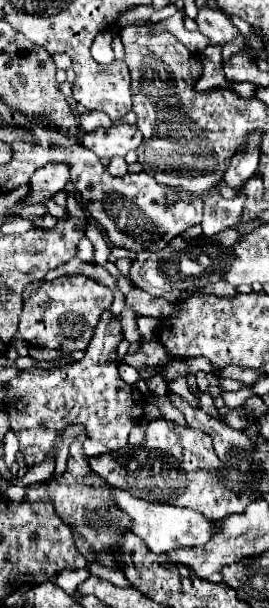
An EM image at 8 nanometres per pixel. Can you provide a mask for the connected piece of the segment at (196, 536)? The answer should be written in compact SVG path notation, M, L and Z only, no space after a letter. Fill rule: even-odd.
M113 487L113 497L115 497L117 507L121 507L125 513L129 513L133 517L131 531L135 535L139 535L153 553L169 553L169 551L175 551L181 547L199 547L199 545L207 543L207 539L211 539L211 535L215 535L217 523L213 519L205 517L201 511L183 509L183 507L175 507L175 505L165 505L165 503L149 503L149 501L137 499L117 487Z

